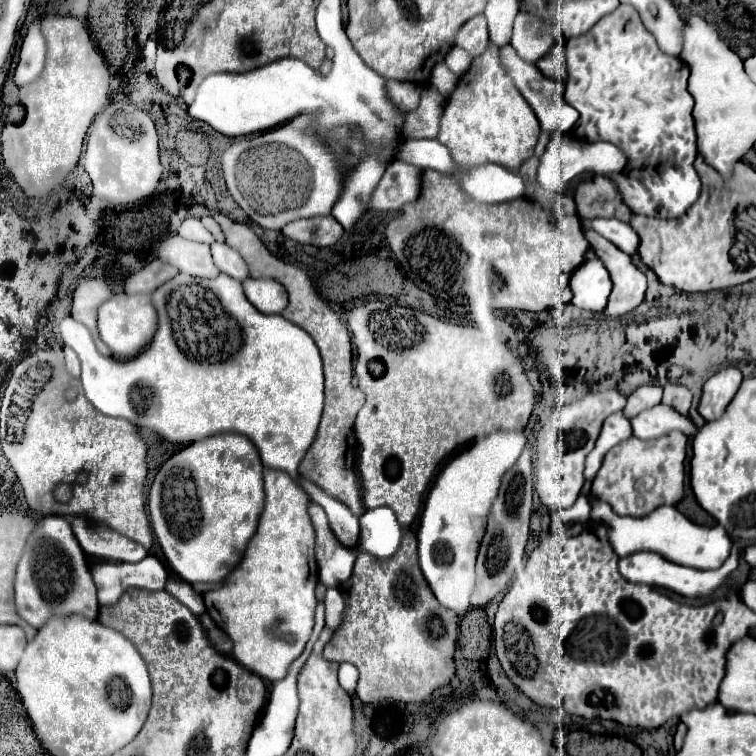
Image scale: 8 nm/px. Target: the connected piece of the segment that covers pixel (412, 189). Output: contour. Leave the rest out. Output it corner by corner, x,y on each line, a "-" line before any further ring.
394,159
384,177
380,179
372,199
370,209
374,211
400,211
402,205
418,199
422,187
422,169
406,161

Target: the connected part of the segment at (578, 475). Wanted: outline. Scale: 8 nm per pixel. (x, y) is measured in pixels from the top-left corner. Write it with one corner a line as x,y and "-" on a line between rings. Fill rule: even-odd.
620,391
590,393
580,401
558,407
558,413
550,417
534,437
534,475
536,475
536,493
550,511
570,509
580,495
584,485
584,457
592,451
594,441
600,433
604,419
616,411
622,411
626,397

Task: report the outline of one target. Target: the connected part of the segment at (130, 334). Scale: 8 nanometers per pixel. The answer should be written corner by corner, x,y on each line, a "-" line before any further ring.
120,291
98,309
100,339
108,345
108,349
112,351
112,357
118,361
130,361
138,353
142,353
142,349
146,349
146,345
152,341
156,329
158,329
158,313
148,293
128,295

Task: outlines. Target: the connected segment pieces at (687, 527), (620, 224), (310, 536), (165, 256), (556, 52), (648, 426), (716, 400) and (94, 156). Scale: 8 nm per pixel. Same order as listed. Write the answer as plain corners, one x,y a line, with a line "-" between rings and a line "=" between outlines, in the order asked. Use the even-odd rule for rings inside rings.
590,495
588,501
590,501
590,519
602,521
608,527
608,541
618,557
628,557
630,553
638,553
638,551
654,551
676,565
712,571
718,569
730,553
732,537
720,525
716,527
696,525
688,521
676,507
658,507
648,517
634,519
634,517
616,515
608,503
600,501
594,495
=
582,219
582,225
592,227
594,231
598,231
602,237
606,237
610,243
614,243
618,249
622,249
630,257
638,253
640,237
624,221
618,221
618,219
590,219
590,221
586,221
586,219
=
264,469
264,489
266,489
266,507
260,517
256,535
252,537
240,565
230,573
226,585
218,591
204,593
204,603
208,615
214,623
224,629
234,641
234,657
252,673
268,681
278,681
286,677
292,661
300,657
306,641
310,639
314,627
314,609
316,597
314,589
318,583
318,567
314,559
314,527
310,523
306,503
308,495
304,489
288,477
284,471
=
180,235
168,237
158,247
158,259
178,267
182,273
188,273
192,277
218,277
218,267
212,263
210,247
196,241
186,241
=
554,45
546,57
536,61
536,67
546,77
552,77
552,79
558,79
558,81
566,81
566,55
564,55
564,47
562,45
=
662,403
638,413
632,419
632,429
634,429
634,437
642,441
658,439
670,431
680,431
686,437
694,437
698,433
698,427
688,415
682,415
676,409
670,409
668,405
=
728,367
714,373
702,387
702,399
698,407
700,415
706,421
714,421
722,417
722,413
734,399
740,383
742,383
742,373
736,367
=
126,101
110,103
88,129
84,169
92,179
94,195
112,205
128,205
150,197
162,177
158,133
150,115

